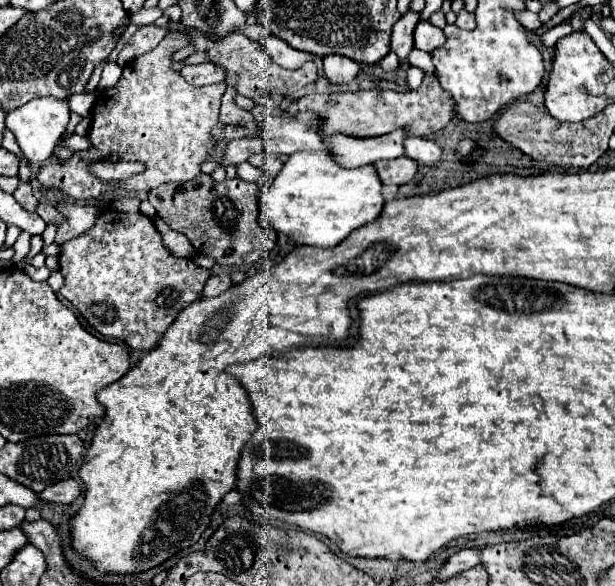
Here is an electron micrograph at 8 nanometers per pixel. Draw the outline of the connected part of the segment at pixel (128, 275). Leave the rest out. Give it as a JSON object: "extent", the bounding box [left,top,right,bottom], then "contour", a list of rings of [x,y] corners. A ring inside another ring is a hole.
{"extent":[59,208,209,350],"contour":[[[111,208],[99,214],[91,230],[61,244],[59,272],[65,278],[63,288],[59,290],[61,296],[65,296],[77,308],[89,326],[105,338],[125,342],[133,350],[153,350],[179,312],[201,298],[201,290],[209,278],[209,270],[195,266],[193,260],[175,258],[167,252],[151,218],[141,212],[125,214]]]}

